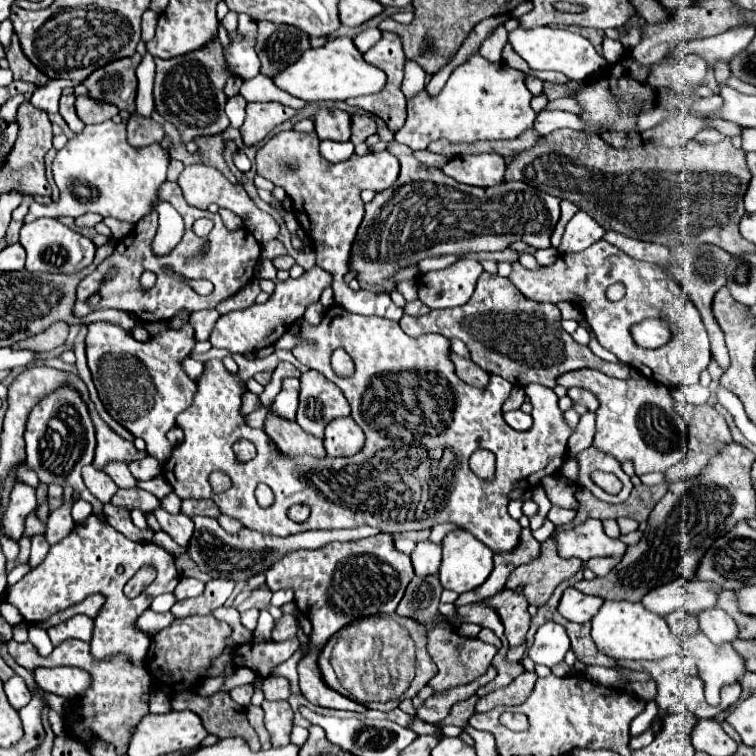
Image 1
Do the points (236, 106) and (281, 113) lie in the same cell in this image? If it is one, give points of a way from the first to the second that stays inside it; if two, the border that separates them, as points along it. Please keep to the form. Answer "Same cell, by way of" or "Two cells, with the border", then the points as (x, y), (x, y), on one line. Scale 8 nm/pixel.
Two cells, with the border (239, 130), (240, 127), (242, 127), (242, 125), (244, 124), (244, 119), (246, 119), (246, 107), (248, 106), (248, 102)

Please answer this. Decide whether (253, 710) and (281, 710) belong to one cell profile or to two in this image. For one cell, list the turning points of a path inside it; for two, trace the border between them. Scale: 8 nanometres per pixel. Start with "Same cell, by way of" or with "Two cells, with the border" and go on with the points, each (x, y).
Two cells, with the border (261, 706), (265, 713), (264, 725), (266, 726), (266, 729), (270, 732), (271, 744), (273, 746)

